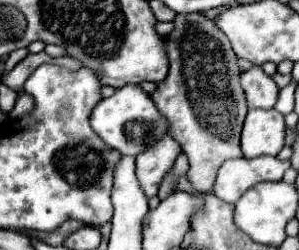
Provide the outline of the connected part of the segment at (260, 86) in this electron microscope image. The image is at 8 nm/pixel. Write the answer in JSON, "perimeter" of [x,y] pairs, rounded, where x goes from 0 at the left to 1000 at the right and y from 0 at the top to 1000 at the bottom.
{"perimeter":[[[873,264],[806,288],[806,352],[833,432],[913,432],[933,384],[926,336],[873,280]]]}

